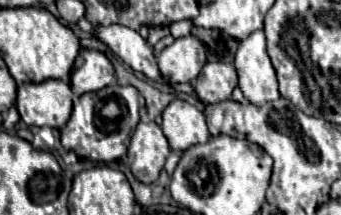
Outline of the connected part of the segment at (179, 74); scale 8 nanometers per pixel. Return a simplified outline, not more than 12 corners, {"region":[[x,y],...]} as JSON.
{"region":[[195,35],[179,37],[157,61],[169,83],[191,83],[205,65]]}

